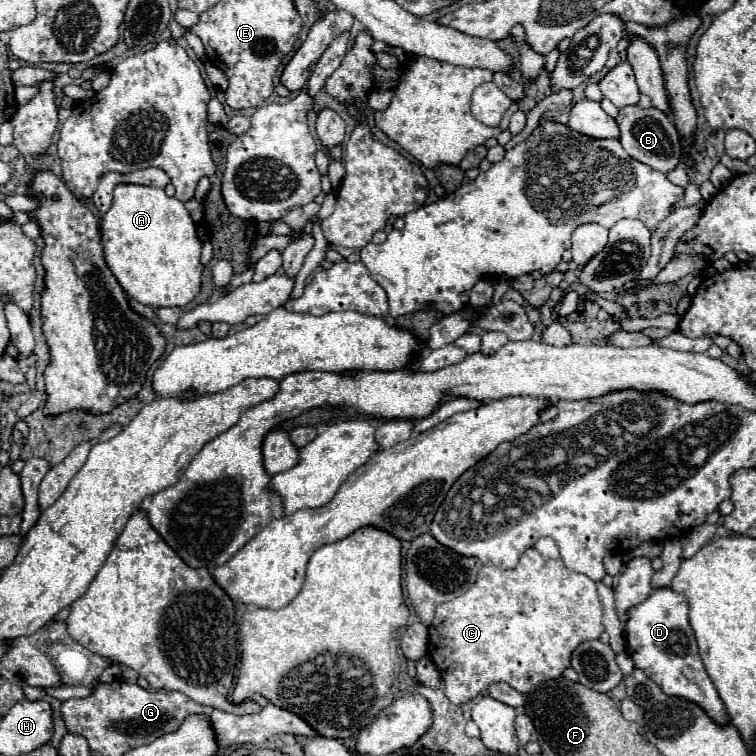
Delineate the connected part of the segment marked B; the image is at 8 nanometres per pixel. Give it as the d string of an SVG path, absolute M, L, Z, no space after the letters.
M629 105L619 111L619 117L615 121L621 129L621 145L633 159L637 159L661 173L669 173L681 163L683 147L679 141L679 131L663 111L659 111L655 107L641 109L637 105Z

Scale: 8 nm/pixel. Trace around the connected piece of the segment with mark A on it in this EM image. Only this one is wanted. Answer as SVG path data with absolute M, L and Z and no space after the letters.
M123 183L115 187L111 209L103 215L105 261L123 291L149 307L183 307L201 289L201 241L189 211L159 187Z

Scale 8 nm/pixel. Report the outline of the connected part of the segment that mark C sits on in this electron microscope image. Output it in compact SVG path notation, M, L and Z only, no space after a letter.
M527 549L515 569L481 567L475 585L467 593L437 607L429 627L429 655L441 673L445 695L455 705L475 699L491 683L501 681L527 695L539 683L561 677L571 665L571 653L579 643L599 639L603 633L601 615L603 607L597 597L595 581L569 571L561 559L545 559L535 549Z

